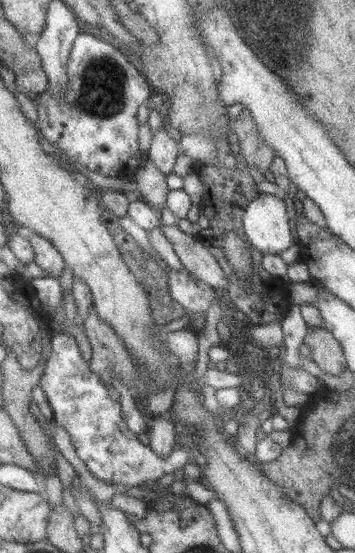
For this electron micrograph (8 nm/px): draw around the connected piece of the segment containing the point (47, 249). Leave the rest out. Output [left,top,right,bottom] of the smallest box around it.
[18,227,65,280]

